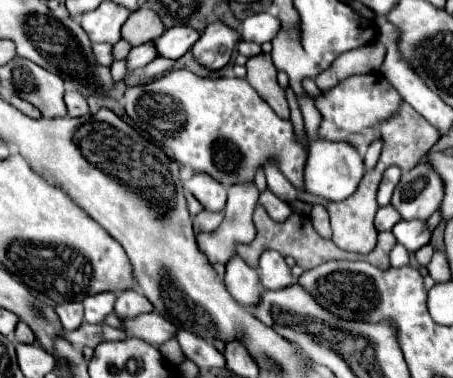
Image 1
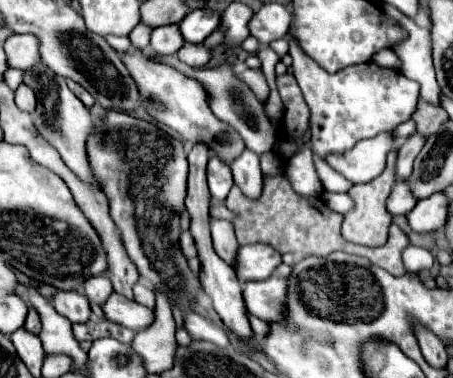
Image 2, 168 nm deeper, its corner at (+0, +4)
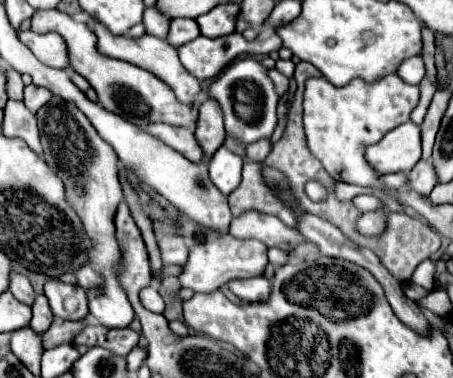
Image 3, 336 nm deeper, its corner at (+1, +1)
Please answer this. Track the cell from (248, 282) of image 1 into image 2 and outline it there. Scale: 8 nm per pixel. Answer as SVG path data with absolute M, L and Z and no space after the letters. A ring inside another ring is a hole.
M211 220L211 238L217 256L231 266L231 260L235 260L235 248L239 248L233 226L229 220Z

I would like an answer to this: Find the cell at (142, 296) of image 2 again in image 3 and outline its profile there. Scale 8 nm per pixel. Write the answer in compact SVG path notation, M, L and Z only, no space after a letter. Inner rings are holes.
M150 285L150 287L144 287L142 291L140 291L140 303L146 307L146 309L150 309L150 311L154 311L154 313L162 313L164 311L164 299L160 297L160 293Z

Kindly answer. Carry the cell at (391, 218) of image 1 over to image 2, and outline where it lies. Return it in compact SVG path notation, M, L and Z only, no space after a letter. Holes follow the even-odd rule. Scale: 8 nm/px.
M399 182L393 186L391 196L387 198L387 210L391 216L405 216L407 212L411 212L411 208L415 206L415 198L409 192L407 182Z

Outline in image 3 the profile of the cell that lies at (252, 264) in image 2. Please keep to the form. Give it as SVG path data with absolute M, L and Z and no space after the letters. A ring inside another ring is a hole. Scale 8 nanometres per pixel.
M230 233L220 235L216 239L204 239L202 243L196 243L190 247L190 257L180 273L180 285L200 291L200 293L212 293L226 285L230 279L246 279L246 277L258 277L264 273L264 267L268 263L266 257L266 245L256 239L236 239Z

